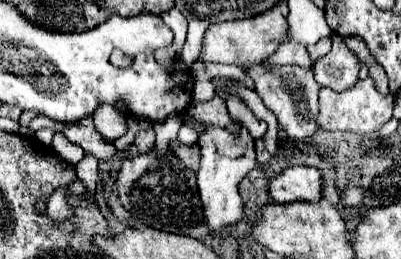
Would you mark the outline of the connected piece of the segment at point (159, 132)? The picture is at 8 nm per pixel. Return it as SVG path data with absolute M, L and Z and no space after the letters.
M172 114L163 122L155 123L153 129L156 134L156 141L153 150L168 153L170 150L169 143L177 138L181 125L181 114Z

